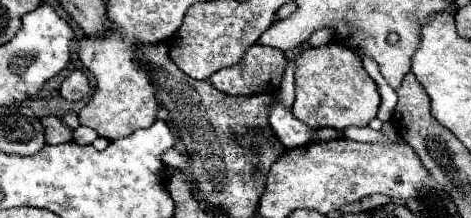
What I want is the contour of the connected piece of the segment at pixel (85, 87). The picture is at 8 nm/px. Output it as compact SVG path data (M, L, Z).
M73 71L63 83L61 83L61 95L69 101L79 101L87 97L89 93L89 81L83 71Z

